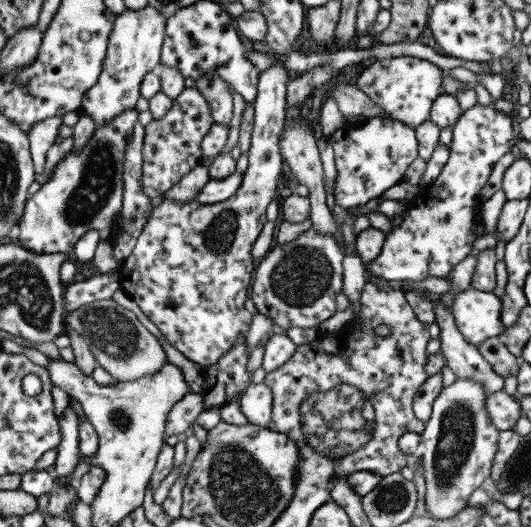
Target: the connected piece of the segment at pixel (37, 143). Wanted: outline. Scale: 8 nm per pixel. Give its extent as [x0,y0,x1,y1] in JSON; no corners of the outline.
[26,116,62,175]

